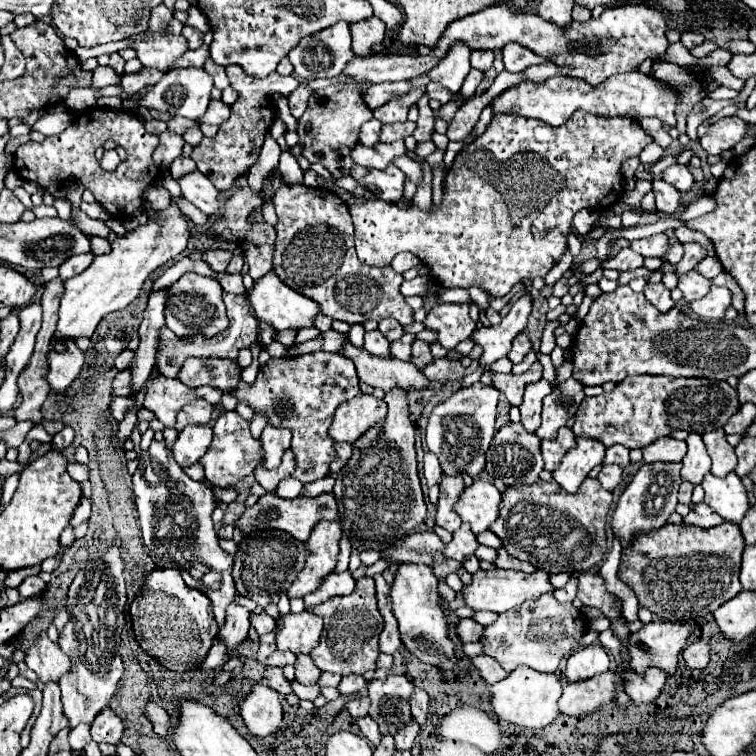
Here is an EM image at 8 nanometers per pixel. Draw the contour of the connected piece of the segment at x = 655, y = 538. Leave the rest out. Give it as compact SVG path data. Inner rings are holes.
M667 523L659 531L641 533L635 539L635 545L621 557L618 577L635 593L641 607L649 607L653 615L667 617L667 619L687 619L683 617L683 611L689 611L691 617L703 617L711 611L715 611L721 603L733 599L741 591L739 583L739 567L741 567L741 553L743 553L743 535L739 531L739 525L723 523L719 527L711 529L699 529L699 527L687 527L671 525Z

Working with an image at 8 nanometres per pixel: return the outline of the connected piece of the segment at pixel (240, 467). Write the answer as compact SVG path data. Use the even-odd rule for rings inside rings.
M225 411L215 421L211 447L207 449L203 459L199 459L199 463L205 467L205 477L211 485L227 489L255 471L255 467L259 465L259 451L261 451L261 443L251 437L249 423L243 421L243 417L237 411Z

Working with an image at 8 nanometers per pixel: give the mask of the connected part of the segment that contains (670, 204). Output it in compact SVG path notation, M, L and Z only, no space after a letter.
M653 179L653 193L655 193L655 205L661 213L673 215L679 209L681 193L673 185L669 185L667 181Z

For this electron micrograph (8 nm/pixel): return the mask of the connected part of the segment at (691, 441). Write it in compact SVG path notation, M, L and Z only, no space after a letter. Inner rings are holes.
M691 433L689 437L687 437L687 455L683 457L683 469L681 469L681 477L685 479L685 481L691 481L691 485L701 485L701 481L705 479L705 475L709 473L709 469L711 469L711 459L709 459L709 455L707 455L707 451L705 451L705 445L703 445L703 441L701 441L701 437L695 433Z

